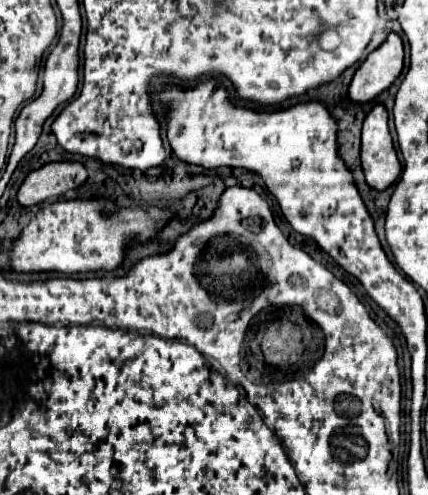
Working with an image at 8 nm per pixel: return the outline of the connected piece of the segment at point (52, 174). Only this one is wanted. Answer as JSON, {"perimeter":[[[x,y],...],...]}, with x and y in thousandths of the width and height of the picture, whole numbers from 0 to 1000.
{"perimeter":[[[121,327],[89,343],[75,343],[42,384],[42,408],[51,416],[93,412],[121,396],[145,396],[159,384],[187,380],[206,360],[196,331],[187,327]]]}

